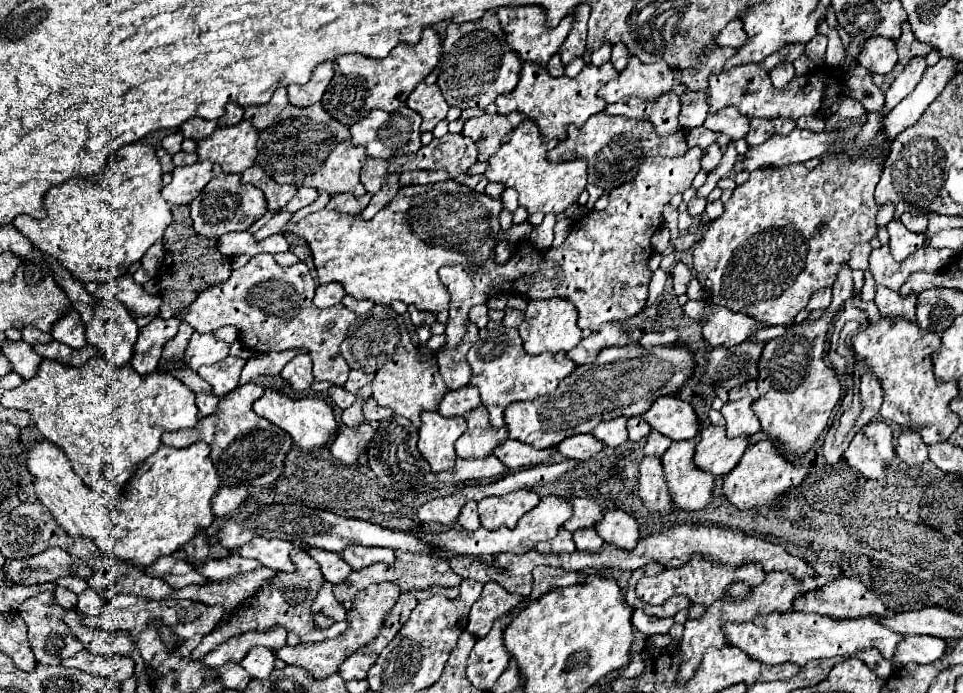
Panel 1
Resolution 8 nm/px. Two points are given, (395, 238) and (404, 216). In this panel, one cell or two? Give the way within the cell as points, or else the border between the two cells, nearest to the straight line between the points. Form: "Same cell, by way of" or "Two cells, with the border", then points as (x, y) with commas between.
Same cell, by way of (400, 226)

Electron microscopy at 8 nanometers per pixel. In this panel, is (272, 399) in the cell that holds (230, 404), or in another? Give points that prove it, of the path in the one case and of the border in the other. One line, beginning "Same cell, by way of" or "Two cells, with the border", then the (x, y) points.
Two cells, with the border (264, 389), (263, 396), (252, 404), (253, 411), (258, 416), (268, 419), (277, 427), (283, 429), (283, 431), (286, 431), (293, 438), (294, 444)

